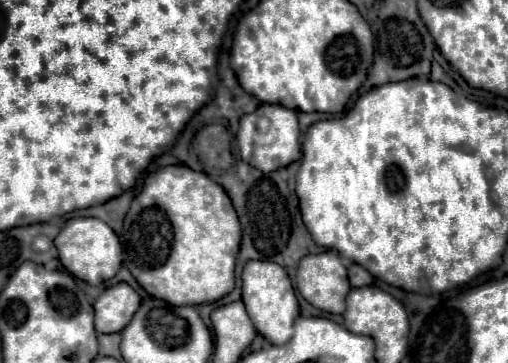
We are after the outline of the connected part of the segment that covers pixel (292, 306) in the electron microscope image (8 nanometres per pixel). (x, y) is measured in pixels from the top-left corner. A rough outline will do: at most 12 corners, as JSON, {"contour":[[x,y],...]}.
{"contour":[[247,261],[243,303],[255,329],[285,345],[299,315],[285,269]]}

